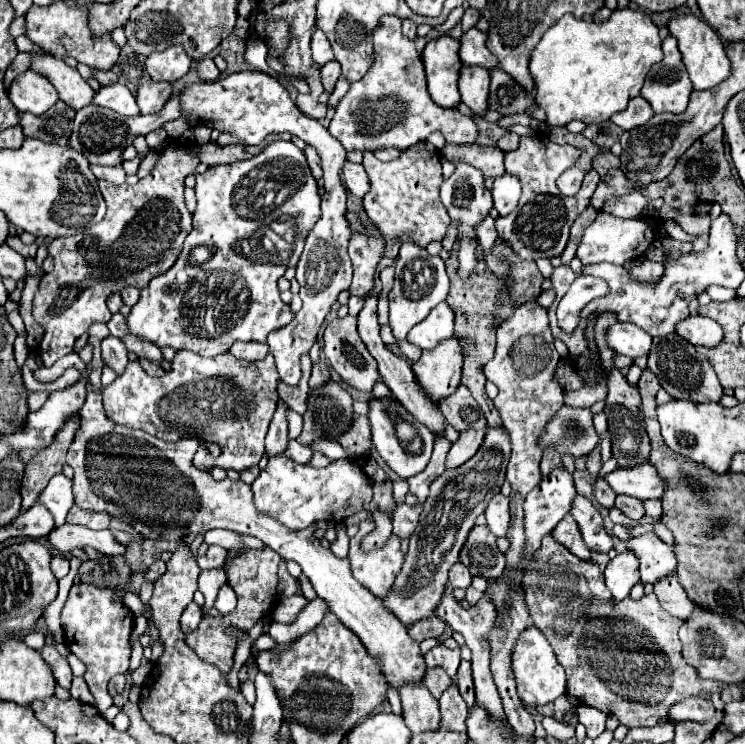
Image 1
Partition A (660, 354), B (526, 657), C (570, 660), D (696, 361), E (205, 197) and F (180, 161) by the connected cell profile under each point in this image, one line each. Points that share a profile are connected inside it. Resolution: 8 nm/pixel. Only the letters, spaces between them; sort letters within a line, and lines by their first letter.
A D
B
C
E
F

